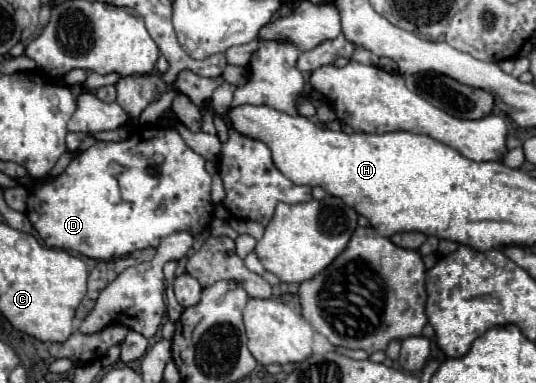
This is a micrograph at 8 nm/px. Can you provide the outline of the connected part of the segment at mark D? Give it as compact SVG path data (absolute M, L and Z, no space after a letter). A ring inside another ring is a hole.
M152 128L149 139L146 139L146 135L143 136L141 139L130 135L128 141L120 143L94 143L80 157L72 159L62 175L30 193L26 215L48 247L74 251L90 259L110 261L124 257L136 249L158 247L158 243L172 233L188 231L196 237L208 227L208 223L212 221L214 205L210 199L212 177L204 169L204 157L194 153L174 129Z

